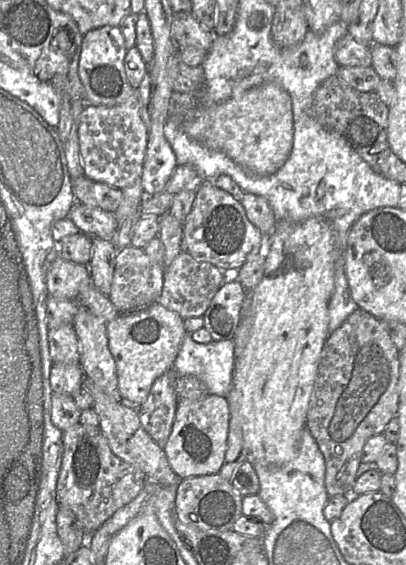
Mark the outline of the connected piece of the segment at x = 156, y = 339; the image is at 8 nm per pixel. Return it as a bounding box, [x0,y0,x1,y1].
[106,302,187,407]

